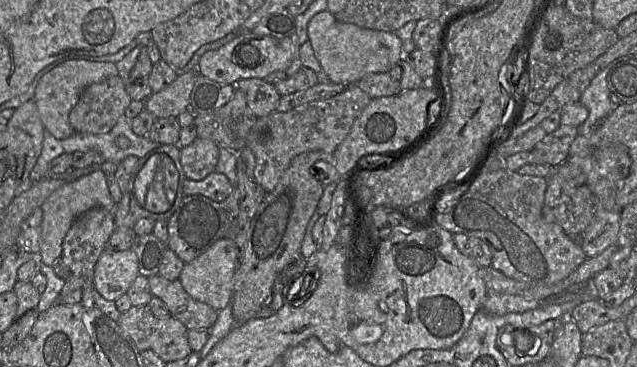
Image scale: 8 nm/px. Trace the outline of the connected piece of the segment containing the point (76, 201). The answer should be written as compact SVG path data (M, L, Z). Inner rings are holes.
M101 170L94 171L60 187L41 206L43 219L38 260L45 265L53 266L55 261L62 257L64 239L78 216L94 207L103 207L115 215L116 205L107 185L107 176Z

